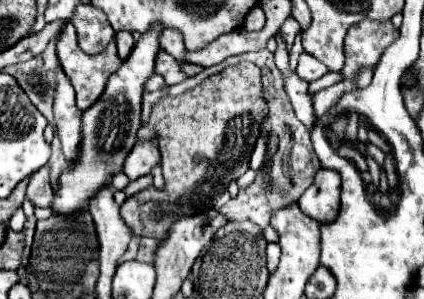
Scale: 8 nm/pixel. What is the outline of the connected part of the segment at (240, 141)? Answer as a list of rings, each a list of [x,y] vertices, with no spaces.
[[[240,61],[222,69],[220,73],[204,79],[194,89],[178,95],[178,97],[162,97],[152,105],[152,113],[146,125],[140,127],[140,141],[156,141],[160,149],[164,187],[156,189],[154,185],[142,189],[140,193],[128,197],[120,207],[120,217],[130,227],[132,235],[138,237],[154,237],[164,239],[168,235],[168,227],[172,219],[180,215],[196,215],[200,211],[208,211],[214,207],[214,201],[222,191],[228,189],[232,179],[236,181],[250,167],[250,155],[260,137],[260,123],[268,117],[268,105],[262,97],[262,75],[254,63]]]

